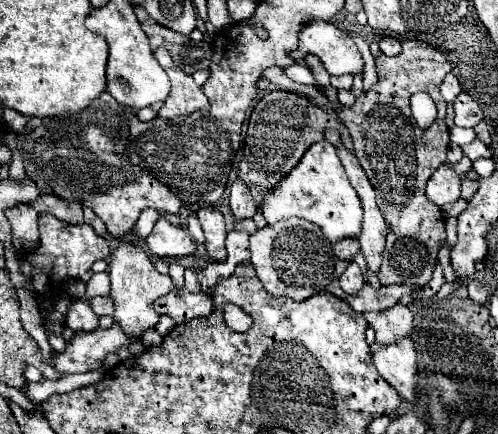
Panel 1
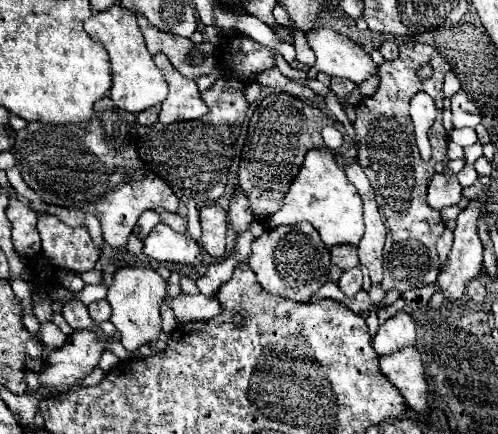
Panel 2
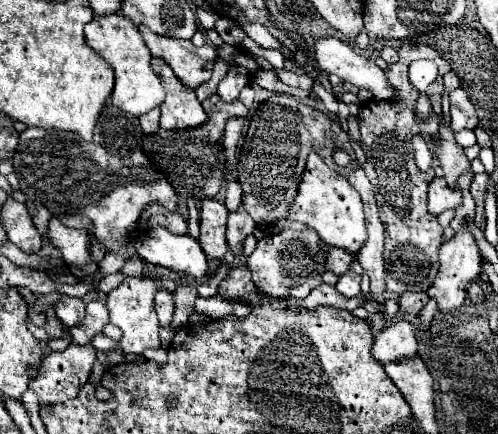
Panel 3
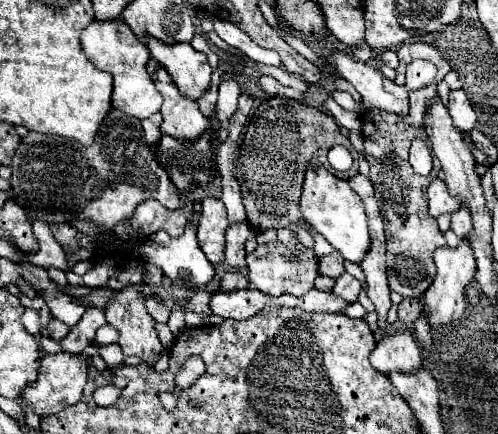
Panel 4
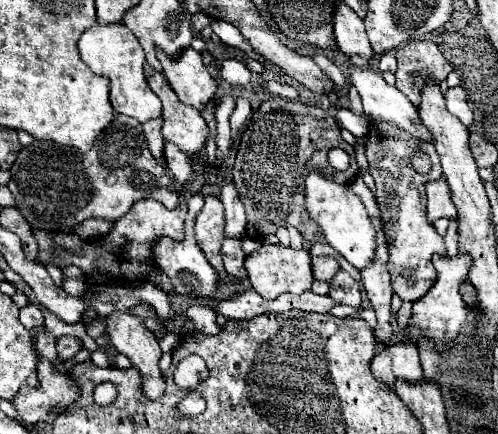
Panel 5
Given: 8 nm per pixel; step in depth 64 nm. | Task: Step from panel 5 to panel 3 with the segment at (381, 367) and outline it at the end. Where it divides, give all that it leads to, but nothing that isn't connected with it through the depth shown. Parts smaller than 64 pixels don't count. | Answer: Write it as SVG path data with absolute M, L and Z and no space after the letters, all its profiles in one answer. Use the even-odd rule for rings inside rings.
M398 318L388 328L382 328L372 346L372 356L382 364L406 356L416 356L416 352L418 344L414 326L406 318Z

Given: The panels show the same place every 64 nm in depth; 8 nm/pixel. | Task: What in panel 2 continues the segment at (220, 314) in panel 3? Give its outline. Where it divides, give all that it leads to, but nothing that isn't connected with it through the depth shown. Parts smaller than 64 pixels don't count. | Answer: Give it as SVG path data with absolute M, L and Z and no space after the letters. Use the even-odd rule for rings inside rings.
M178 294L166 300L174 310L176 322L192 322L192 320L208 320L220 314L220 302L216 298L208 298L204 294Z

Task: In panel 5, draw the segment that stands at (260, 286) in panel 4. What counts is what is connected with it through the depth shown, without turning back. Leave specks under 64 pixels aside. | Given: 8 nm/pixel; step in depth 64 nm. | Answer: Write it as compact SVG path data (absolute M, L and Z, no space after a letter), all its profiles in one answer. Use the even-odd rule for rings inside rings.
M264 244L246 256L246 272L252 288L266 300L274 300L282 292L302 294L312 288L312 260L308 250L294 250L282 244Z

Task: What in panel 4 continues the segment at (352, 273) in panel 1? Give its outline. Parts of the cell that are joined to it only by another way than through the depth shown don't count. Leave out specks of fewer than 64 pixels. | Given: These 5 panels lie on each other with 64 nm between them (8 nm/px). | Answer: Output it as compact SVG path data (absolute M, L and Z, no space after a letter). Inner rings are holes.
M344 272L342 276L336 278L336 284L334 284L332 292L336 292L336 296L344 298L346 302L356 302L358 294L360 294L360 282L352 274Z

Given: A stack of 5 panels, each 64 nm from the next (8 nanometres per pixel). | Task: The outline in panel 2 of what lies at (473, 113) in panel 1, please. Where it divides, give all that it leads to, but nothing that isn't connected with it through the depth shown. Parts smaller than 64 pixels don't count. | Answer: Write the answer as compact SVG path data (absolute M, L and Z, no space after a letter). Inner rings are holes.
M460 90L454 98L452 98L452 122L454 122L454 128L464 128L464 126L470 126L470 128L476 128L482 120L482 114L480 110L476 108L476 104L466 96L464 90Z

